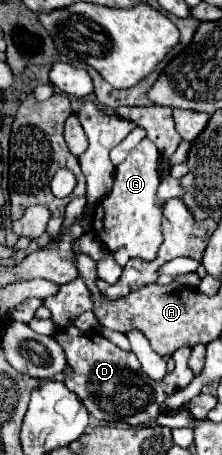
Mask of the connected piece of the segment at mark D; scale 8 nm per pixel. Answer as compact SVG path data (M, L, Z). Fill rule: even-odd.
M68 327L58 331L54 337L66 351L66 361L72 367L72 375L64 377L68 389L72 389L90 415L100 421L124 421L128 425L144 425L158 417L160 405L170 397L176 389L184 389L192 379L192 371L188 367L190 347L180 347L174 353L176 369L168 373L162 381L152 381L140 367L138 357L132 351L122 351L108 339L104 339L98 331L80 331L76 327Z

